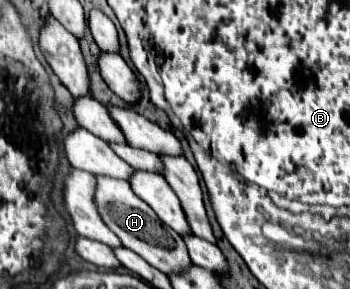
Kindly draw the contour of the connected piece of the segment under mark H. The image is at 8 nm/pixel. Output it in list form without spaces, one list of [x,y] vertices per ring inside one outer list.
[[[97,175],[97,185],[95,185],[95,205],[97,211],[103,219],[103,223],[121,239],[121,243],[141,255],[149,265],[157,267],[159,271],[167,273],[171,267],[183,267],[183,263],[191,263],[187,255],[187,247],[183,247],[183,239],[179,233],[175,233],[171,227],[159,221],[155,211],[135,197],[131,191],[129,183],[123,179],[107,177],[107,175]]]

